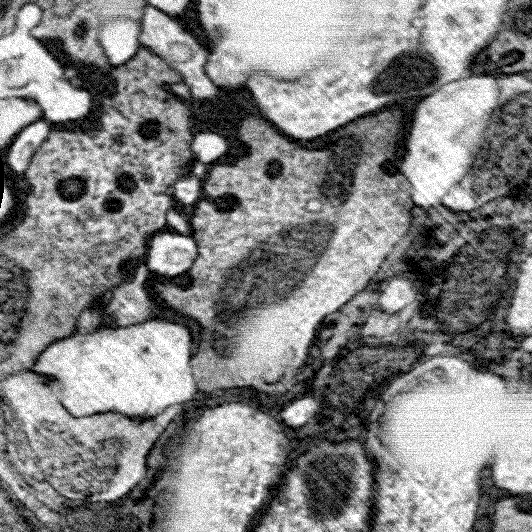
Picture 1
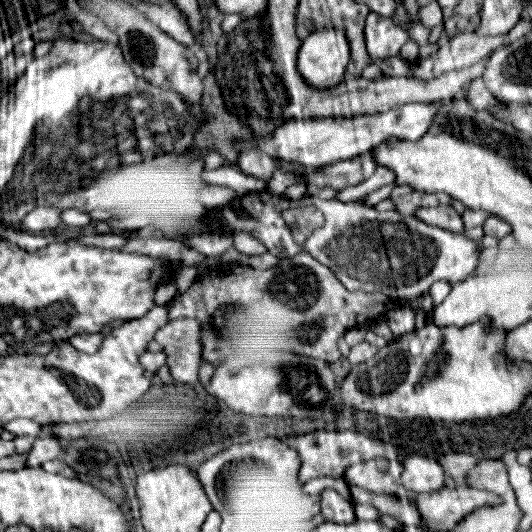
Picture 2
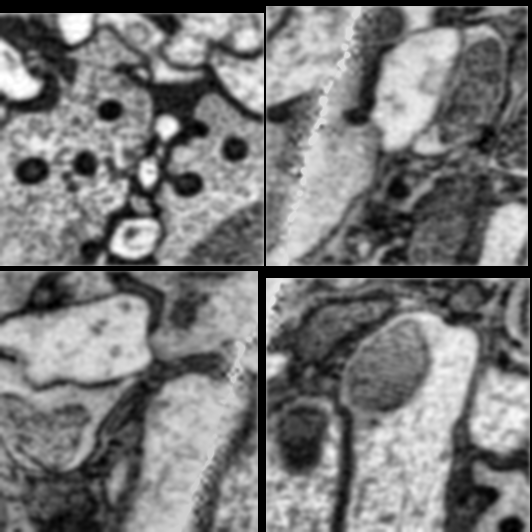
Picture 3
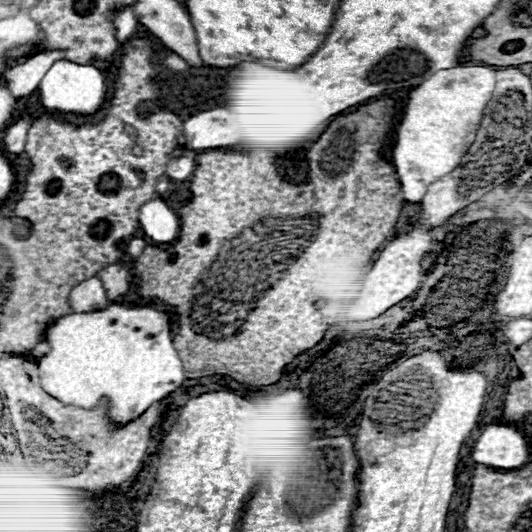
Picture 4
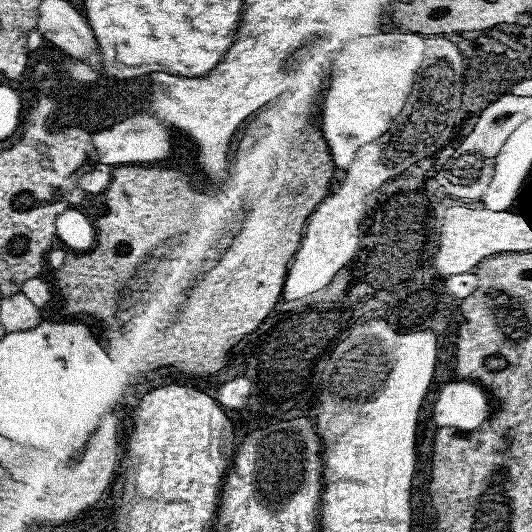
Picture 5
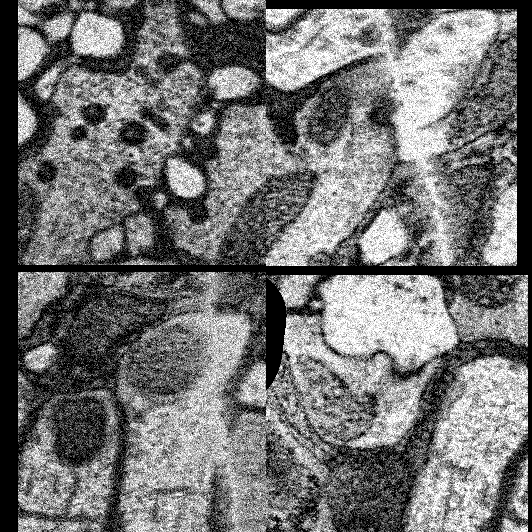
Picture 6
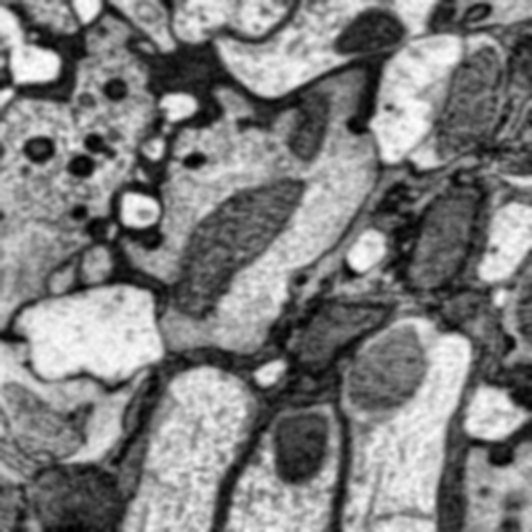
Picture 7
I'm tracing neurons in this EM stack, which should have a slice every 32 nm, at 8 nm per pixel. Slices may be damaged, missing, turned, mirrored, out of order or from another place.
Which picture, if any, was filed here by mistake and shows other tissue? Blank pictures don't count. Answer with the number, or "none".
2

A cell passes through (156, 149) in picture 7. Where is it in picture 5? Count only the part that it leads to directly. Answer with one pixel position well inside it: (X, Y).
(97, 181)

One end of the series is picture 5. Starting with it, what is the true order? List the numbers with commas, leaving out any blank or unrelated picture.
5, 4, 6, 7, 1, 3

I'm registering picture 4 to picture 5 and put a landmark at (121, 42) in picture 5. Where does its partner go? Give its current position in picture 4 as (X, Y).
(215, 33)

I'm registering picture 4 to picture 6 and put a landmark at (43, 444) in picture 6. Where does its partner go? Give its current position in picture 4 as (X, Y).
(274, 492)

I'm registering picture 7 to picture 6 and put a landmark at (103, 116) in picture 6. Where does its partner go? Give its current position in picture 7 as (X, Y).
(51, 151)

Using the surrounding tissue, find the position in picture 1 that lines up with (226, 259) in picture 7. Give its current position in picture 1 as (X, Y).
(257, 301)

